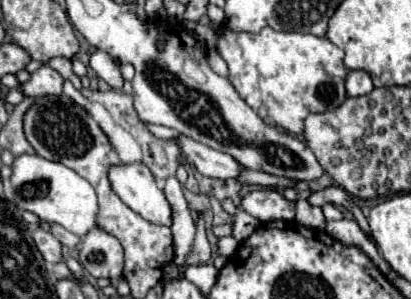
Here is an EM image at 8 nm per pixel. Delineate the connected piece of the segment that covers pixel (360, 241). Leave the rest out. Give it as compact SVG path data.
M343 218L343 220L327 220L325 232L329 232L329 236L337 238L337 240L343 242L343 244L359 246L359 248L373 260L373 264L375 264L383 274L387 274L389 264L385 264L385 260L383 260L381 254L377 252L375 244L363 234L363 230L355 224L355 220L347 220L347 218Z

